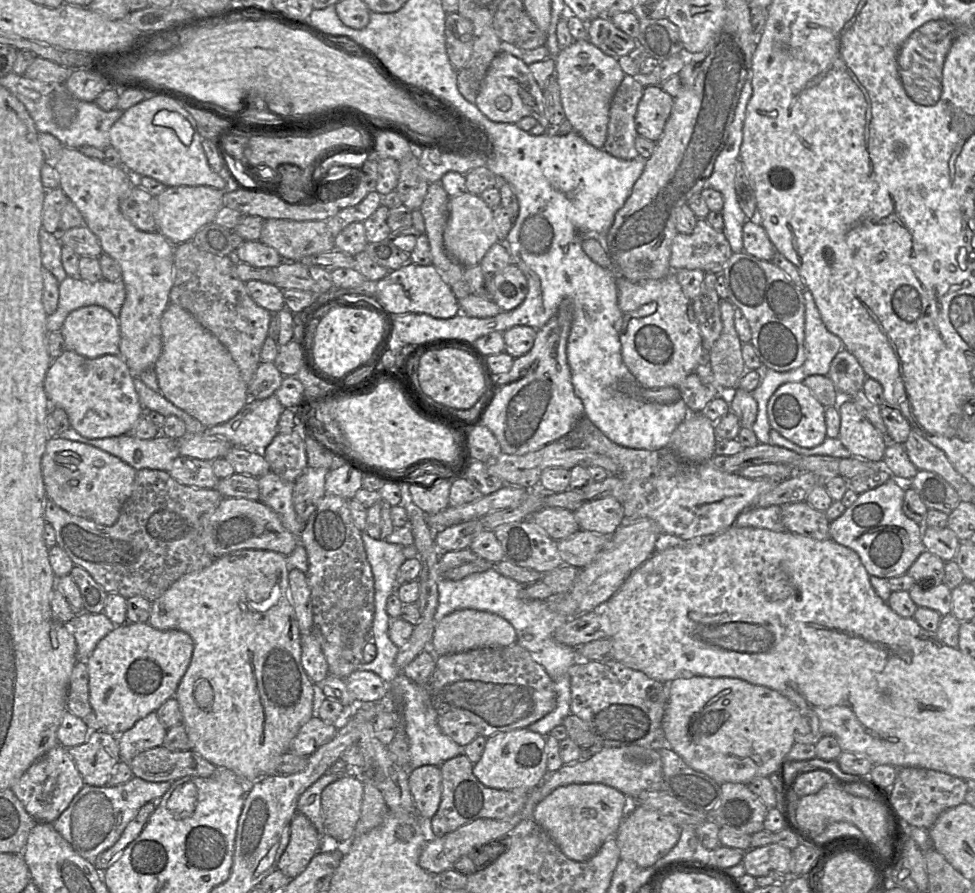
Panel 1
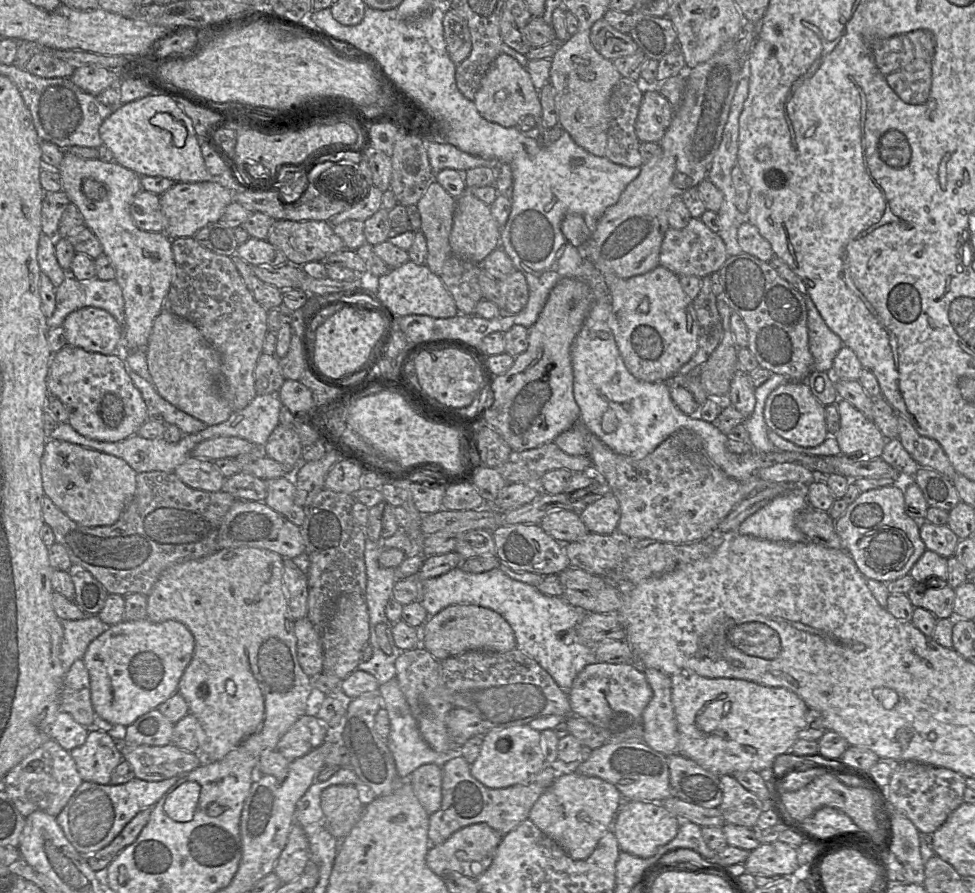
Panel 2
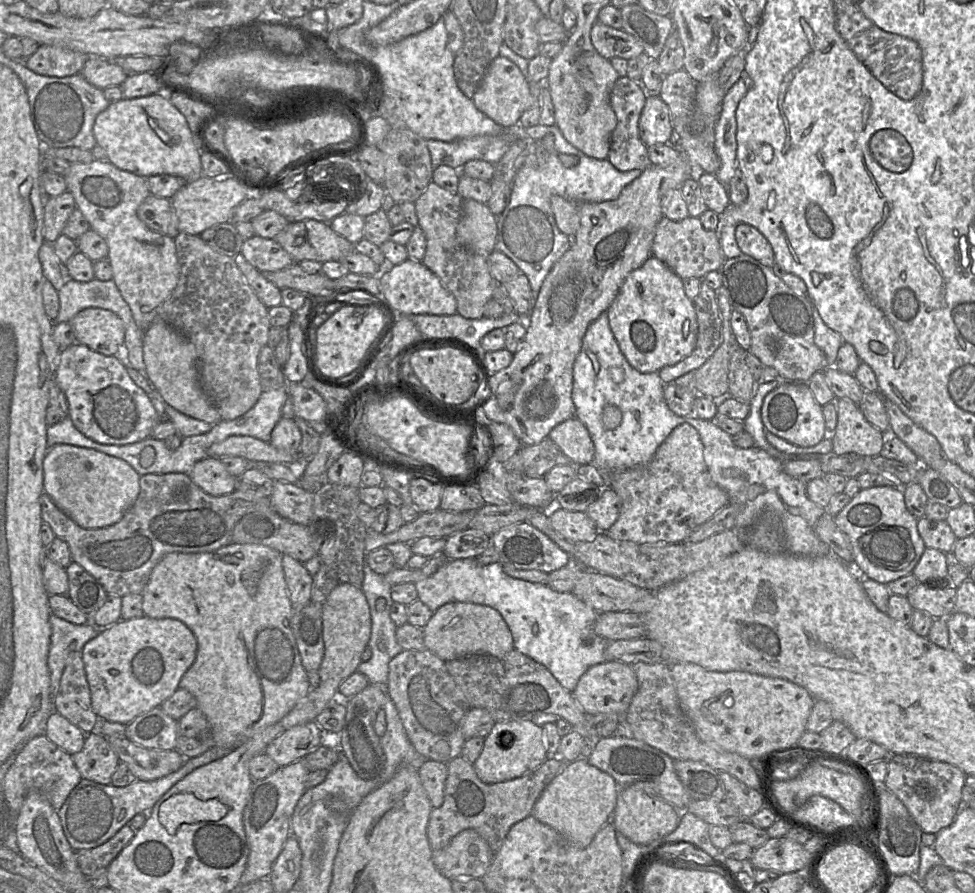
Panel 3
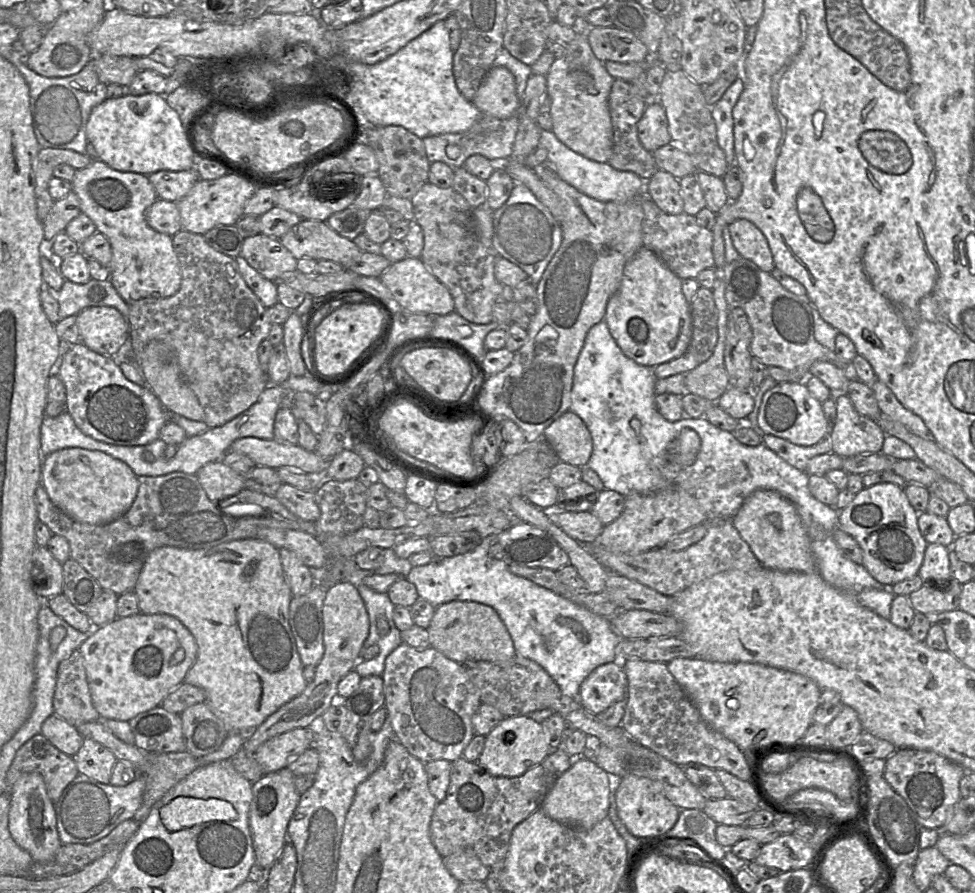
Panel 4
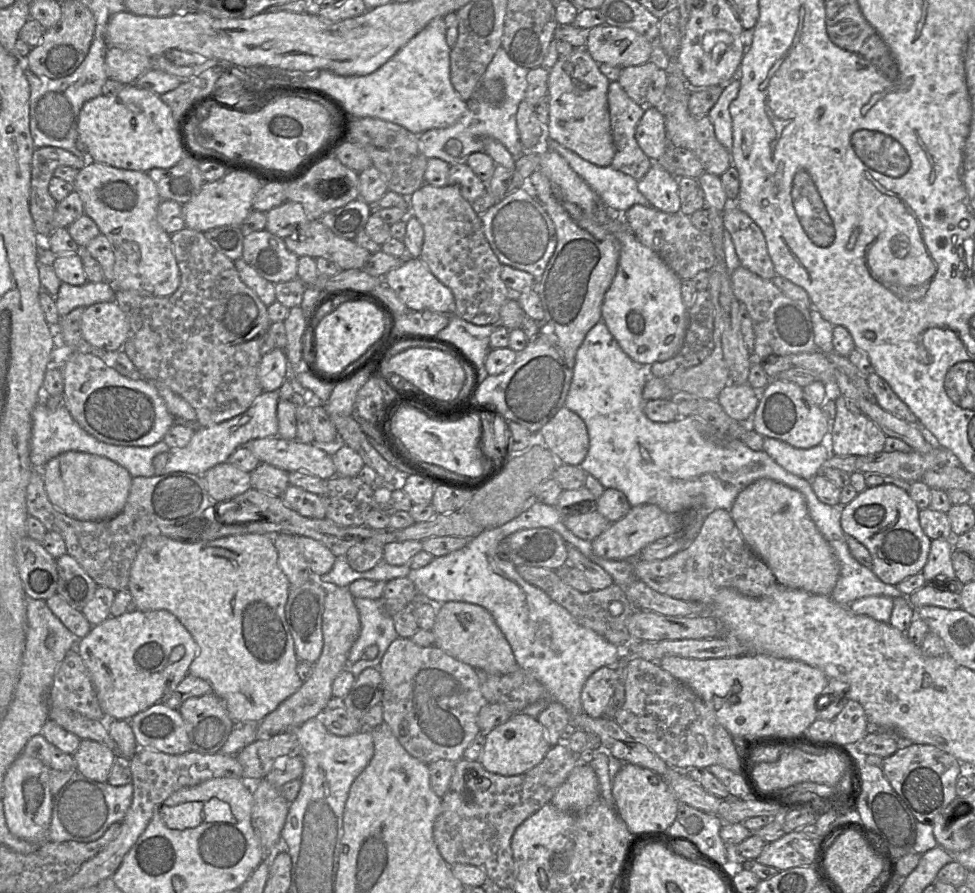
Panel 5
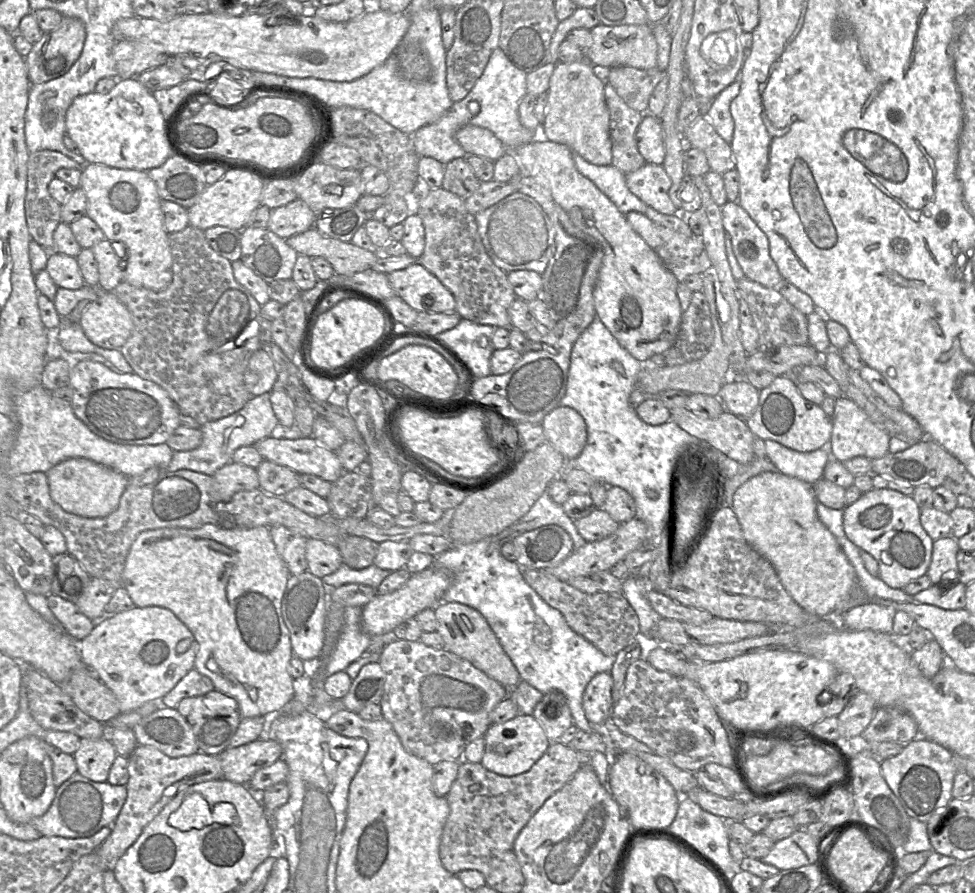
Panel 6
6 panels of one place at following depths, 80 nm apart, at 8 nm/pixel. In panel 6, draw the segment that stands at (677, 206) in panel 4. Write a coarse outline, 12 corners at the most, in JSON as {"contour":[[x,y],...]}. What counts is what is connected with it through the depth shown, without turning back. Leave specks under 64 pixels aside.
{"contour":[[646,162],[625,179],[629,190],[666,215],[679,213],[662,165]]}

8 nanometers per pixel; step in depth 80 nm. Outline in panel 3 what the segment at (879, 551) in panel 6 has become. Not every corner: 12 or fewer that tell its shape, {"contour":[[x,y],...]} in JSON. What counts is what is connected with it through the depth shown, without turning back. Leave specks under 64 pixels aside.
{"contour":[[900,487],[861,489],[834,517],[862,578],[912,574],[926,545]]}

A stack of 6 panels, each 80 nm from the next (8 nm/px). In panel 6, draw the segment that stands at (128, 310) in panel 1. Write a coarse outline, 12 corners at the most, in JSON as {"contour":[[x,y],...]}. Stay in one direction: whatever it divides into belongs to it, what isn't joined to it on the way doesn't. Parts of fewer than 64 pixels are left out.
{"contour":[[81,165],[86,215],[123,244],[123,281],[173,280],[163,200],[146,171]]}

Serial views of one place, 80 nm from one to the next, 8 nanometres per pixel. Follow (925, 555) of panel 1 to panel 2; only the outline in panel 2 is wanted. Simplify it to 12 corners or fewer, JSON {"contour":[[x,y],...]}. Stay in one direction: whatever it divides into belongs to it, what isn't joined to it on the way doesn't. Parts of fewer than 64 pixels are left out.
{"contour":[[926,549],[909,573],[928,588],[947,585],[947,559]]}

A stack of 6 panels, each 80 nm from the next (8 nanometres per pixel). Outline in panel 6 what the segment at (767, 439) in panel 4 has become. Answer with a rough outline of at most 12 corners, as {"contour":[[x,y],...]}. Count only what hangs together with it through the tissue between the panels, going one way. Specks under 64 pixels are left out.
{"contour":[[764,440],[785,475],[815,484],[832,458],[822,448],[800,452]]}

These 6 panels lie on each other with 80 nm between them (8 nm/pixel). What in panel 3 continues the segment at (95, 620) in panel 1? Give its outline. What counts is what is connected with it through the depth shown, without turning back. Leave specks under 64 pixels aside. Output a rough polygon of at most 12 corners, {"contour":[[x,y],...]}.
{"contour":[[51,614],[47,665],[52,697],[67,659],[97,636],[89,621],[78,625]]}

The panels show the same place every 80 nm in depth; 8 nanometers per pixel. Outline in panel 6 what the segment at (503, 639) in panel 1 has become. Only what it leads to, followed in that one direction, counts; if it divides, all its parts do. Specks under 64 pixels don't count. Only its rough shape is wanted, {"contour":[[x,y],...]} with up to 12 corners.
{"contour":[[439,602],[445,650],[509,690],[519,672],[480,612]]}

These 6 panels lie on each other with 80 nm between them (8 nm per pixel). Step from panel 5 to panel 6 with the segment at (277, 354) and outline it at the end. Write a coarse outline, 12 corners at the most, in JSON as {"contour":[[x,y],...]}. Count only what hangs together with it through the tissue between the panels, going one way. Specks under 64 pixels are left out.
{"contour":[[266,349],[250,358],[244,383],[252,397],[270,393],[276,366]]}

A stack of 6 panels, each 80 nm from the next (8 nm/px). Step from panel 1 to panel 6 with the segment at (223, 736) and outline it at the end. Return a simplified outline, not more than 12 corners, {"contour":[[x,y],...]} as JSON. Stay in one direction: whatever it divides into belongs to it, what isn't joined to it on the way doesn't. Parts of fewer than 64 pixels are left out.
{"contour":[[268,526],[141,532],[120,585],[241,717],[299,682]]}

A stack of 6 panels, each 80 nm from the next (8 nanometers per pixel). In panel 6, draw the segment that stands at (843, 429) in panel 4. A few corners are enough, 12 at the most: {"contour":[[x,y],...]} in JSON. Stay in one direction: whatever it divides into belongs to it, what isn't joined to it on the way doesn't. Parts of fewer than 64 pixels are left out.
{"contour":[[850,398],[836,400],[831,455],[878,459],[890,435]]}

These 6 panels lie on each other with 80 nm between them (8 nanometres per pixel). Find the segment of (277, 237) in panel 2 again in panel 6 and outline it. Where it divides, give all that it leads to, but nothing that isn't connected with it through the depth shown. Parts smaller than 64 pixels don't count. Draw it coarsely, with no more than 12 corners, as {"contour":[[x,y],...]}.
{"contour":[[314,227],[285,241],[324,258],[337,275],[371,269],[376,252],[322,235]]}

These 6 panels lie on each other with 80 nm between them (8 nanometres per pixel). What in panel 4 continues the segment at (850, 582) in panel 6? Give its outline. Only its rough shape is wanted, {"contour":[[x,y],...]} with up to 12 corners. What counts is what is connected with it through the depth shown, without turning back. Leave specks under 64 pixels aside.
{"contour":[[754,491],[731,521],[764,567],[816,572],[797,509]]}

